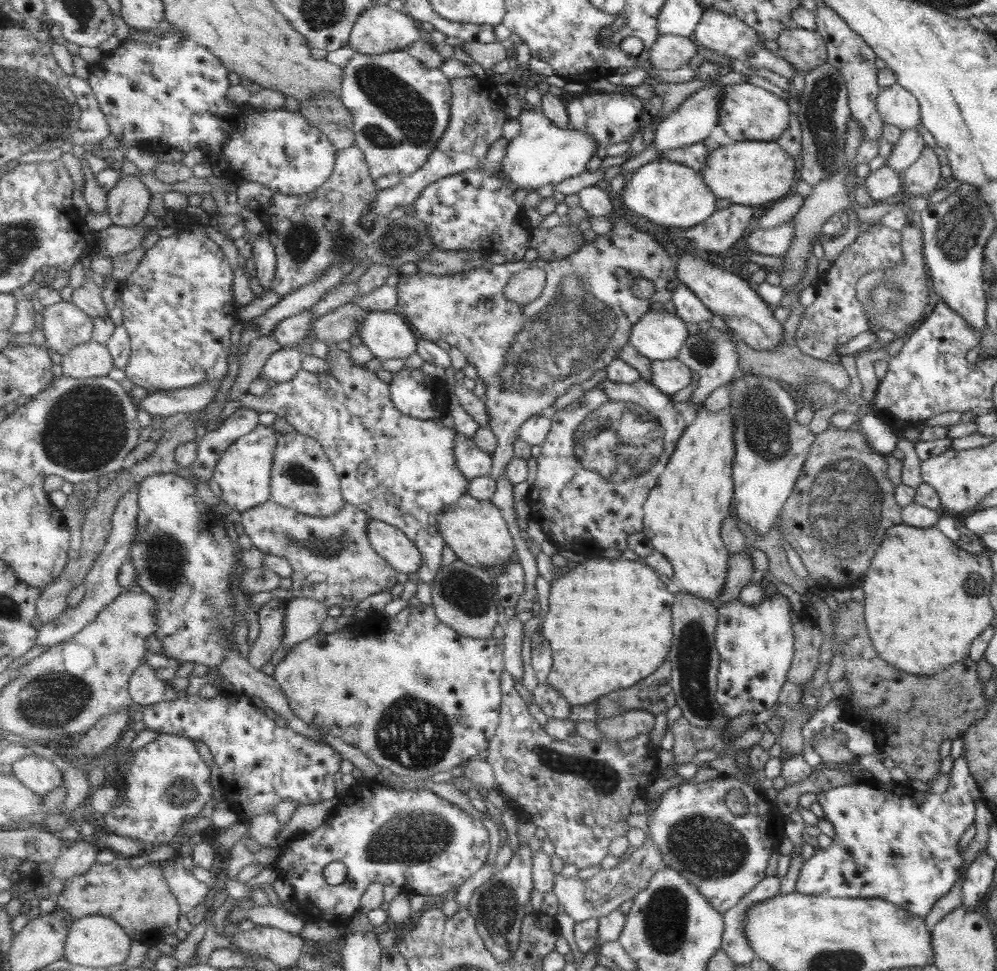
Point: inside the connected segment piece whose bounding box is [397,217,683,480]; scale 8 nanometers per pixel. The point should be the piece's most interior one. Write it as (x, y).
(528, 356)

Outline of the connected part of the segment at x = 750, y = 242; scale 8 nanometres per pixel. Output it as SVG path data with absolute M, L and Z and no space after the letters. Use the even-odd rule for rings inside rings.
M794 220L784 222L780 226L774 226L774 228L756 228L748 234L747 238L742 238L740 245L756 254L783 257L792 243L792 237L794 237Z

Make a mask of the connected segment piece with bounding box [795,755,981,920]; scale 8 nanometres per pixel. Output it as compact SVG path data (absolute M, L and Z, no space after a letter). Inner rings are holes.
M961 755L958 759L953 760L953 767L949 774L948 788L940 794L934 794L930 792L918 791L912 786L908 786L905 783L893 782L889 786L880 782L864 782L856 784L846 784L846 786L836 786L836 788L830 788L824 792L819 792L817 795L817 801L820 803L824 811L824 817L832 823L834 827L834 835L831 845L826 850L816 850L815 854L805 861L805 866L802 866L801 874L796 884L796 892L802 894L815 894L816 896L832 897L832 898L860 898L860 899L872 899L880 898L890 902L891 904L900 906L908 914L915 915L920 919L926 919L934 904L940 900L945 894L950 892L950 889L965 876L962 871L964 866L964 856L962 856L962 850L960 850L960 837L966 828L974 823L974 811L976 799L981 799L981 792L978 784L972 778L968 768L968 761L966 757Z

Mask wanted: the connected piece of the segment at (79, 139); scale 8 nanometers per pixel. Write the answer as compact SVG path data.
M72 75L71 86L83 110L80 130L74 133L72 141L83 147L102 144L104 140L108 140L112 136L113 131L91 82L89 79Z

